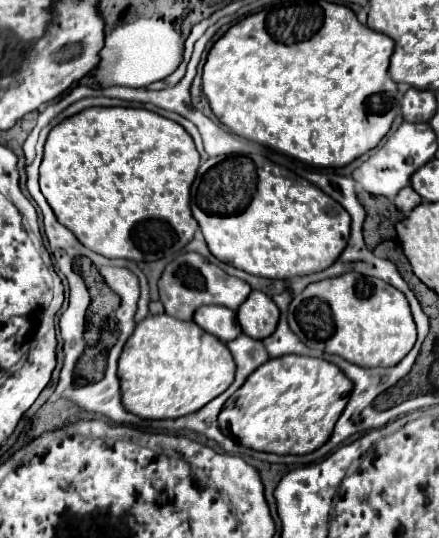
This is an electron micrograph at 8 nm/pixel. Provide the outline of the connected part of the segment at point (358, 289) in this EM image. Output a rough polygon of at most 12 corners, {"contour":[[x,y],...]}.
{"contour":[[349,272],[289,304],[305,346],[395,366],[417,338],[407,298]]}

